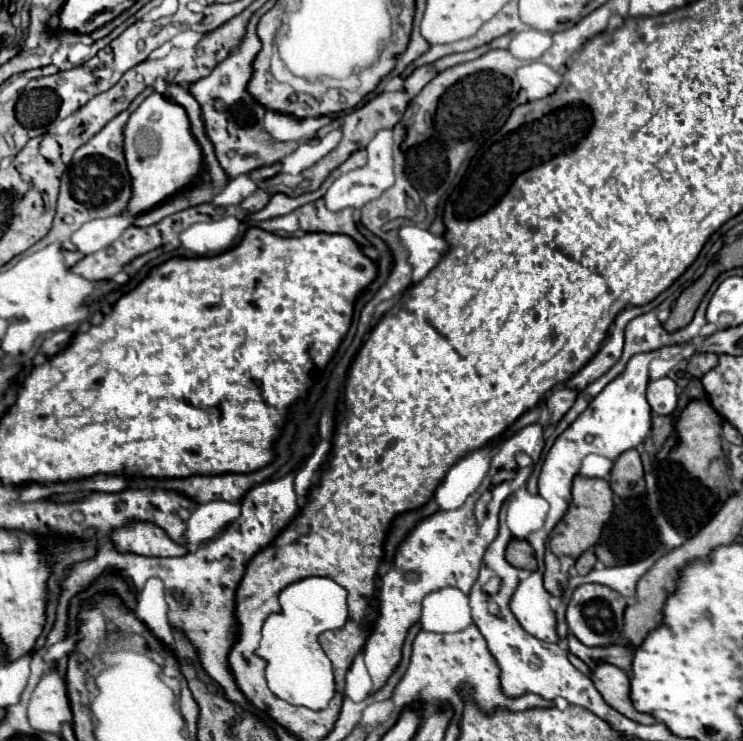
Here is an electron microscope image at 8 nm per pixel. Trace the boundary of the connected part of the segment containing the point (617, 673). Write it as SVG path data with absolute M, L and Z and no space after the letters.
M599 664L597 668L591 670L591 680L593 680L595 688L599 690L599 694L603 696L603 700L611 708L615 708L623 716L631 718L633 722L655 724L653 716L633 712L633 704L629 700L629 676L621 668L617 668L613 664Z

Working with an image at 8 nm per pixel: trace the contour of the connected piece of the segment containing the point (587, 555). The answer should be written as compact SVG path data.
M587 550L587 552L583 552L583 556L579 556L579 560L577 560L575 568L577 568L577 572L579 572L579 574L587 574L587 572L591 572L591 570L593 570L595 562L597 562L597 558L595 558L593 550Z

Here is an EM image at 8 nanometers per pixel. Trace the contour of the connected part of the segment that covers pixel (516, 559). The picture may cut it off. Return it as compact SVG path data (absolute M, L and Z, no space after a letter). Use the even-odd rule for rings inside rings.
M513 538L505 550L505 560L515 566L515 568L525 568L525 570L535 570L535 552L527 540L517 540Z

